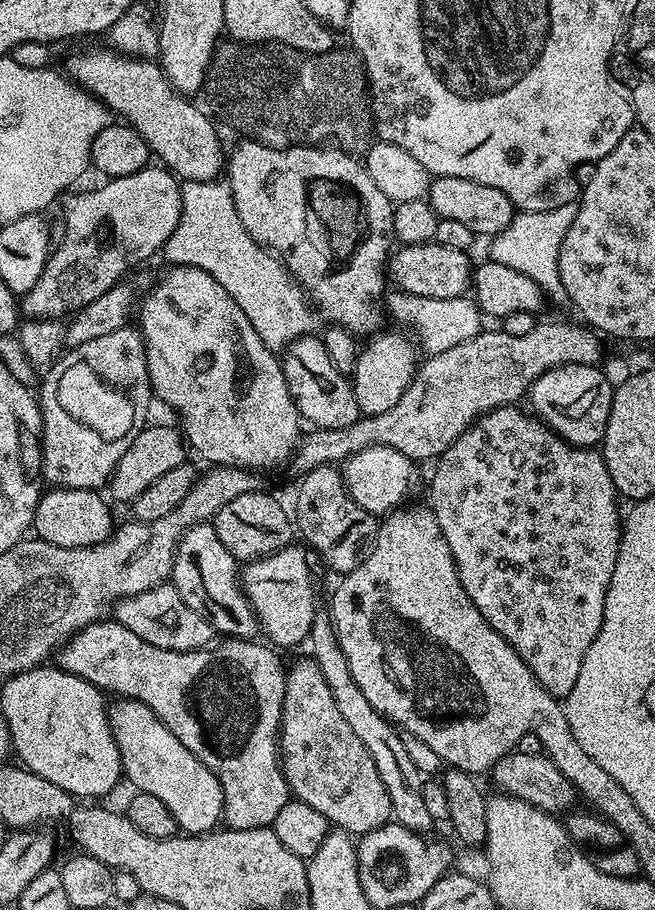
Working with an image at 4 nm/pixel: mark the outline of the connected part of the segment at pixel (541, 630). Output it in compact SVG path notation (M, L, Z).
M520 406L496 408L475 420L435 461L436 469L432 472L432 485L428 488L428 496L432 499L430 507L434 518L438 518L438 526L442 526L442 534L446 542L450 542L450 554L454 554L458 578L466 594L470 594L470 602L478 606L478 614L482 614L482 618L486 618L486 622L490 622L490 626L494 626L494 630L498 630L498 634L502 634L502 638L510 642L522 662L530 666L534 678L542 682L542 686L551 696L563 698L570 694L570 690L574 690L574 682L578 682L578 670L582 670L582 658L586 650L590 650L590 642L594 642L602 626L606 590L610 586L614 562L620 549L622 508L620 512L621 501L610 478L610 470L606 470L603 455L595 447L577 448L574 444L567 444L543 420L525 412Z

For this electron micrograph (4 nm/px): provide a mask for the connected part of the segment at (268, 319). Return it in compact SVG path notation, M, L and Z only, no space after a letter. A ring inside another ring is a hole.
M223 179L181 183L178 226L174 226L174 234L164 243L162 256L172 266L185 264L206 270L242 306L242 314L250 318L250 326L254 326L258 338L271 352L283 353L299 336L313 331L314 312L309 297L284 265L246 234L246 226L242 226L242 218L238 218L234 206L232 187Z

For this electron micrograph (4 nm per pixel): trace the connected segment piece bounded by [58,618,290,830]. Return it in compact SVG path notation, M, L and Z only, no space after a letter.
M105 618L90 626L81 628L79 632L73 634L70 639L66 641L63 647L59 649L59 652L61 652L58 666L64 672L69 672L78 678L82 678L86 682L90 682L95 688L101 689L105 693L111 694L111 692L116 692L112 694L120 698L137 700L146 706L150 706L150 710L154 710L156 717L168 727L170 734L174 734L174 738L178 738L178 742L182 742L182 746L186 746L186 750L190 750L190 754L194 754L194 758L202 761L218 778L218 782L224 791L223 823L227 825L227 827L236 828L237 830L254 830L255 828L267 828L271 826L274 818L278 818L278 813L282 811L282 806L286 806L290 799L288 783L284 777L284 769L280 767L279 745L286 664L283 664L283 662L276 657L278 652L275 647L269 646L267 643L264 643L265 645L256 643L257 641L255 639L242 640L239 638L224 638L215 646L200 648L196 652L162 650L158 646L150 646L150 642L142 642L142 638L138 638L138 634L134 634L134 630L122 626L115 618Z

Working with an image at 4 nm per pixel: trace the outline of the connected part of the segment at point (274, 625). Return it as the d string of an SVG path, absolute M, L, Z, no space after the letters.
M293 542L274 554L247 561L240 572L241 589L244 597L252 603L252 609L256 611L259 627L262 632L269 636L267 639L280 650L292 648L295 644L301 643L303 645L307 641L314 618L318 614L318 608L316 608L316 584L312 581L312 564L308 561L310 552L307 547L304 547L305 549L299 548L298 544Z

